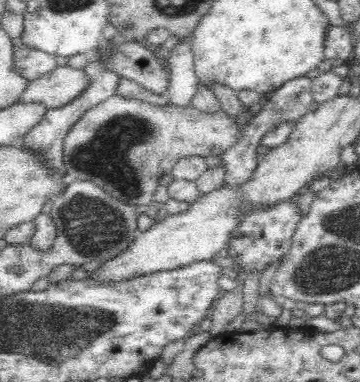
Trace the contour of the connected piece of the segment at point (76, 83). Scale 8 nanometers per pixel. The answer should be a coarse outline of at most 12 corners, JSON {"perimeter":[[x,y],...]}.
{"perimeter":[[56,65],[18,101],[62,108],[92,86],[86,69]]}

